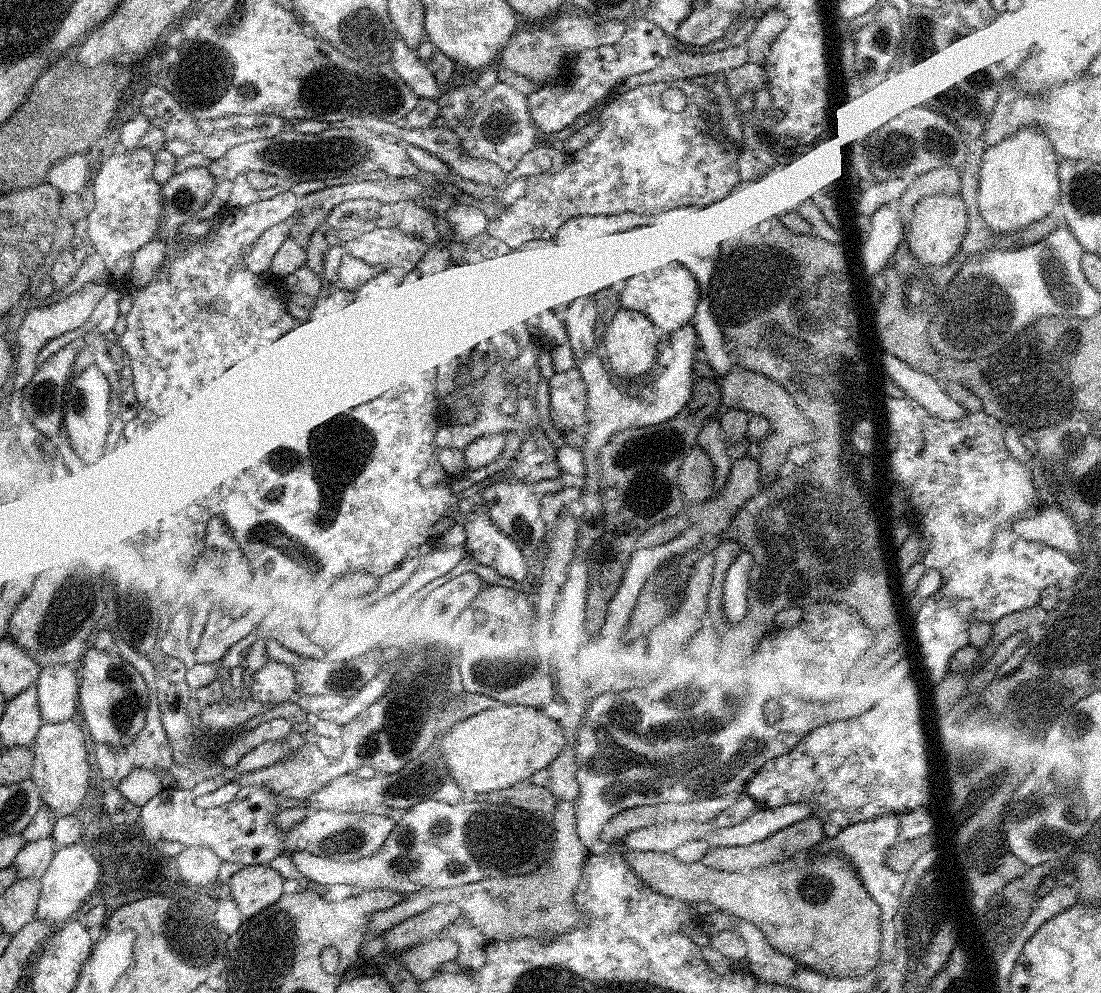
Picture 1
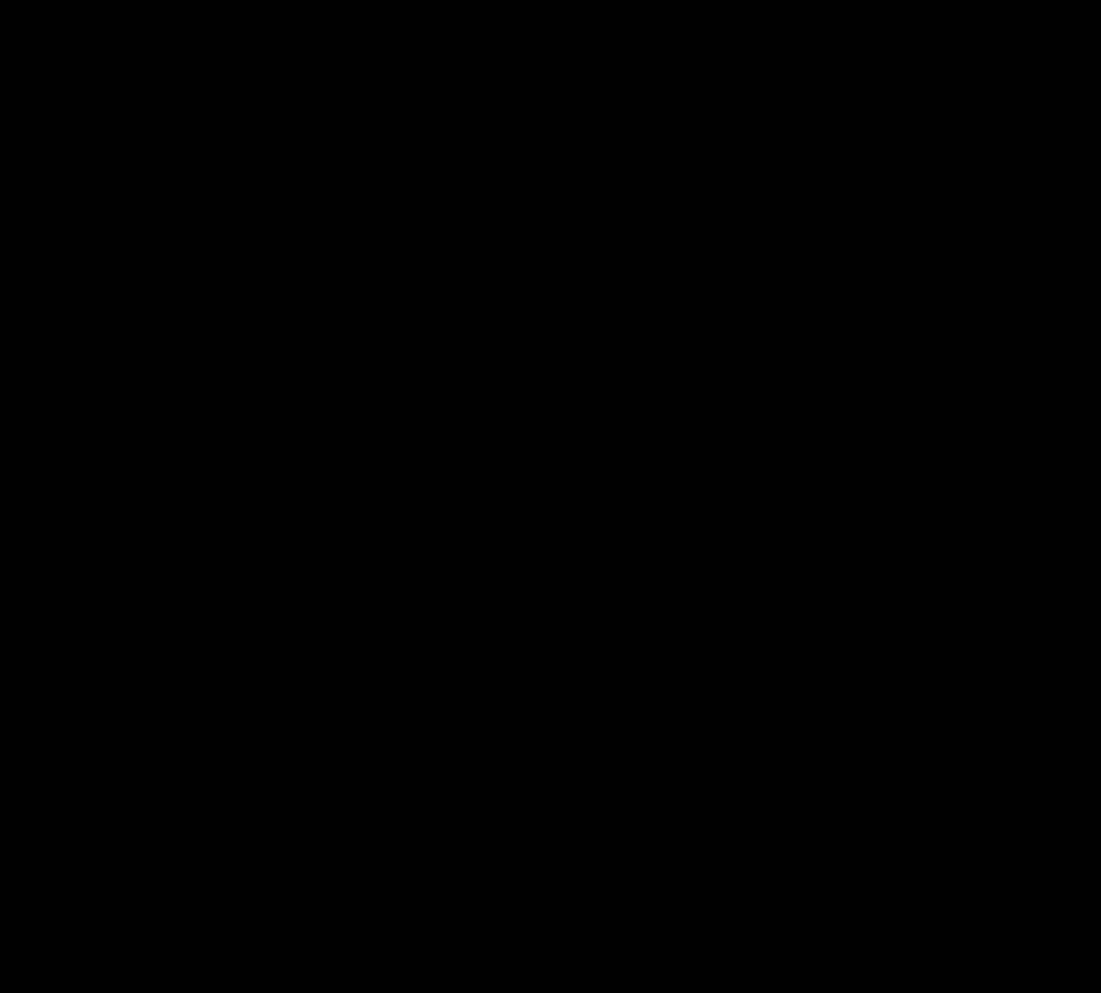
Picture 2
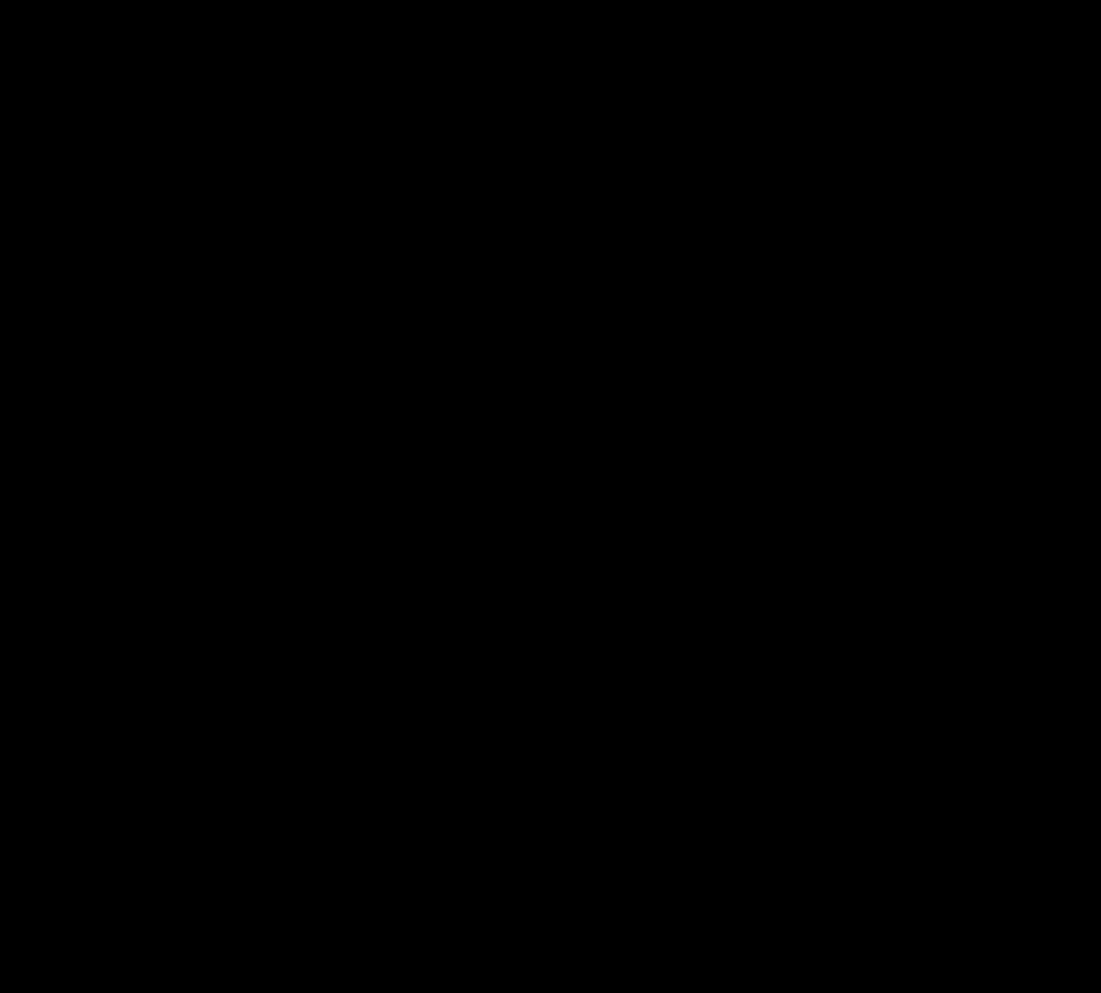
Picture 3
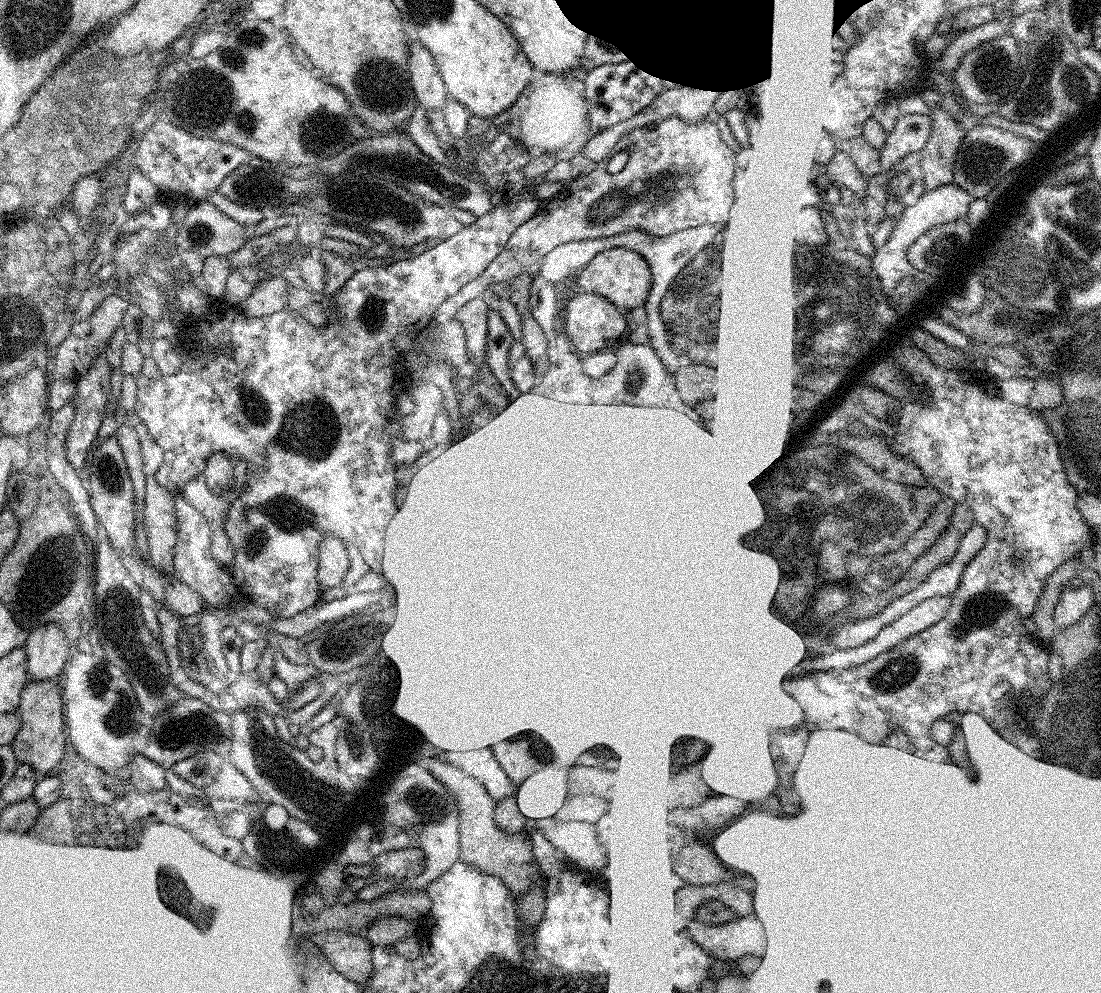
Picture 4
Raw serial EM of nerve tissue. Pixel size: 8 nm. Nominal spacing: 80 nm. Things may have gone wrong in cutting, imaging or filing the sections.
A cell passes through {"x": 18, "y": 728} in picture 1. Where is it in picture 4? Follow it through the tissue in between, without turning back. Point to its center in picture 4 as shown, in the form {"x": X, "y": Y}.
{"x": 9, "y": 675}

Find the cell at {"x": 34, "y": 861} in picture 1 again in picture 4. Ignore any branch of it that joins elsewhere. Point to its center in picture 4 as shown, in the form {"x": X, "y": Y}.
{"x": 16, "y": 819}

